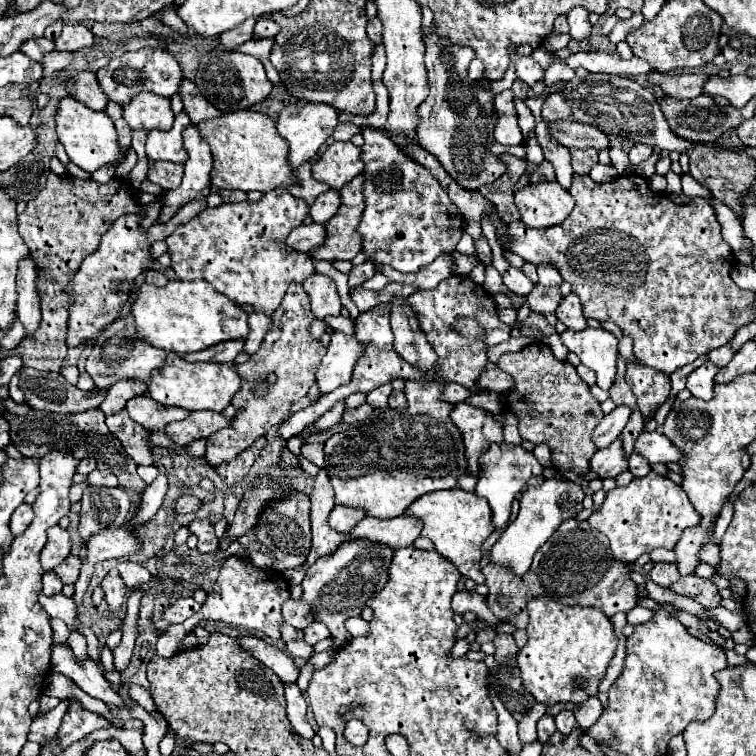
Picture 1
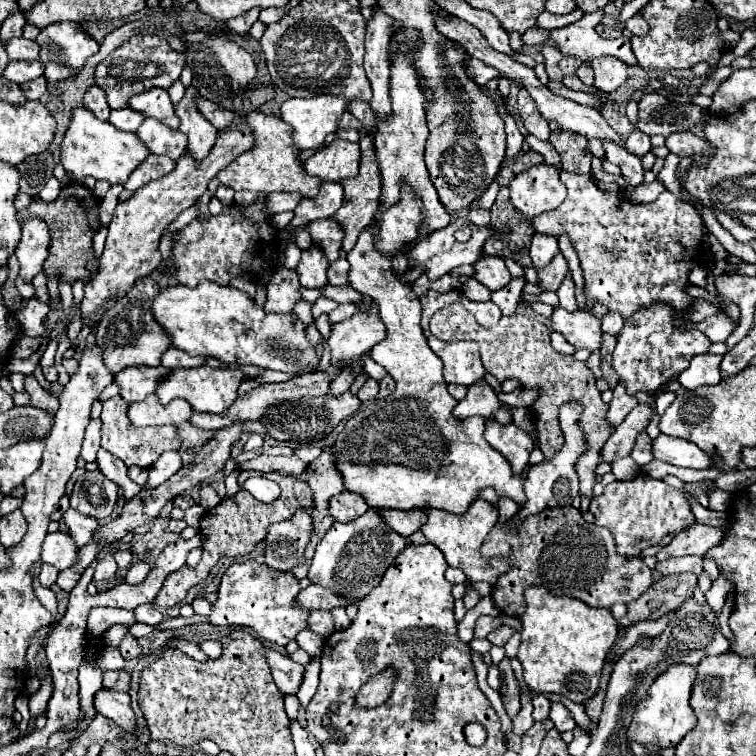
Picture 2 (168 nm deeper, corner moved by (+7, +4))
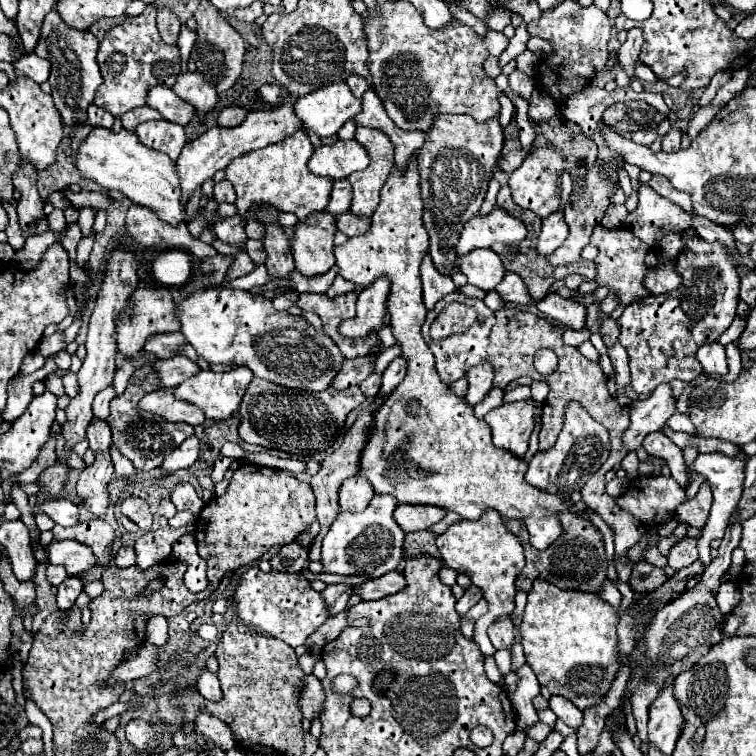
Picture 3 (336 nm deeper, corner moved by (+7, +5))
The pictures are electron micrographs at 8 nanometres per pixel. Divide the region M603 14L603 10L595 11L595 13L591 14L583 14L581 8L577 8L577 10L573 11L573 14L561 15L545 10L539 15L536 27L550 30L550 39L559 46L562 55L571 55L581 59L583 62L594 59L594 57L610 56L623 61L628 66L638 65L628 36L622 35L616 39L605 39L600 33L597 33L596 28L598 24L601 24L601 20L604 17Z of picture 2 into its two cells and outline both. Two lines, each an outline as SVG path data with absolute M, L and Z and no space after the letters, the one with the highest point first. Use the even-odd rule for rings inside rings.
M577 8L577 10L573 11L573 14L561 15L545 10L539 15L536 27L549 30L562 29L562 27L566 27L566 25L575 24L575 22L579 21L582 17L583 11L581 11L581 8Z
M603 10L583 14L583 17L575 24L550 30L550 39L559 46L562 55L571 55L583 62L594 57L610 56L623 61L628 66L638 65L628 36L605 39L597 33L596 28L598 24L601 24L603 14Z

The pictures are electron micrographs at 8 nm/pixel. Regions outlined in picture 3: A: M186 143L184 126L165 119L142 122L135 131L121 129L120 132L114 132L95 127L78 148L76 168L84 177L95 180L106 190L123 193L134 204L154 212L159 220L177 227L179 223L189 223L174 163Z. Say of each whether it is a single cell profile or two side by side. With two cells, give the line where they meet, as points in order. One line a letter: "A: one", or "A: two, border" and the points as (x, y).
A: two, border (134, 131), (137, 139), (142, 144), (164, 153), (173, 161)

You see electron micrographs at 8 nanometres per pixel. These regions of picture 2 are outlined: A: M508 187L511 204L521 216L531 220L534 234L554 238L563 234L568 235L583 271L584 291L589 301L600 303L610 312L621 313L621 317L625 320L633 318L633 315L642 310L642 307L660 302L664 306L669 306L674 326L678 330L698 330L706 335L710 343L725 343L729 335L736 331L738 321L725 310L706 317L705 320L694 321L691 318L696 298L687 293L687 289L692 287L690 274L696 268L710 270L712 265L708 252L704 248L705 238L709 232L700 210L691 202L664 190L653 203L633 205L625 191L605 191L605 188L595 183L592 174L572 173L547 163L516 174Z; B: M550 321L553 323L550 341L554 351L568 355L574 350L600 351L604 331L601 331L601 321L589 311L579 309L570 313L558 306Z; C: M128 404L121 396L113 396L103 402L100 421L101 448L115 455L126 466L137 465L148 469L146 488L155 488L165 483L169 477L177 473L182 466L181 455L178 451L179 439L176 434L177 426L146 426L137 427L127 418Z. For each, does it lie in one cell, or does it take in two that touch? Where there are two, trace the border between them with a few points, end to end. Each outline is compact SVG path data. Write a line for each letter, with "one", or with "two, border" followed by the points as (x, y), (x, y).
A: two, border (560, 170), (559, 178), (566, 190), (563, 200), (554, 209), (530, 219)
B: two, border (552, 331), (558, 332), (574, 349)
C: two, border (177, 450), (165, 451), (147, 468)

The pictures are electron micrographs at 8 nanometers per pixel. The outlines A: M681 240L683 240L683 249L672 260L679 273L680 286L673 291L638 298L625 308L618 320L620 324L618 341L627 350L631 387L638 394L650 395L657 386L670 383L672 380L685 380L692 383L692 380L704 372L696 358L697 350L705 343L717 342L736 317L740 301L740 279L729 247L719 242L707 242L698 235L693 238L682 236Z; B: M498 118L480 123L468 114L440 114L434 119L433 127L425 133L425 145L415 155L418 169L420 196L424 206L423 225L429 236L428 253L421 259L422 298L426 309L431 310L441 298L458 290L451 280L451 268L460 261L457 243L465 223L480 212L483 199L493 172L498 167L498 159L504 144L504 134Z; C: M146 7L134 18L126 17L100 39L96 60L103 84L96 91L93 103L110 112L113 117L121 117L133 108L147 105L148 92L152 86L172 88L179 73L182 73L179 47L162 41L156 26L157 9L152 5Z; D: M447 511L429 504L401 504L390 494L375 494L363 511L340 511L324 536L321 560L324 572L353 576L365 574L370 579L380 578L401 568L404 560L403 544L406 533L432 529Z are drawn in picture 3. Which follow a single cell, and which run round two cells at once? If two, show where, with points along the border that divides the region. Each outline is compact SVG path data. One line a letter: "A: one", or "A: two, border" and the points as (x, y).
A: one
B: two, border (428, 253), (434, 267), (450, 277)
C: one
D: two, border (399, 503), (393, 510), (393, 518), (405, 533)

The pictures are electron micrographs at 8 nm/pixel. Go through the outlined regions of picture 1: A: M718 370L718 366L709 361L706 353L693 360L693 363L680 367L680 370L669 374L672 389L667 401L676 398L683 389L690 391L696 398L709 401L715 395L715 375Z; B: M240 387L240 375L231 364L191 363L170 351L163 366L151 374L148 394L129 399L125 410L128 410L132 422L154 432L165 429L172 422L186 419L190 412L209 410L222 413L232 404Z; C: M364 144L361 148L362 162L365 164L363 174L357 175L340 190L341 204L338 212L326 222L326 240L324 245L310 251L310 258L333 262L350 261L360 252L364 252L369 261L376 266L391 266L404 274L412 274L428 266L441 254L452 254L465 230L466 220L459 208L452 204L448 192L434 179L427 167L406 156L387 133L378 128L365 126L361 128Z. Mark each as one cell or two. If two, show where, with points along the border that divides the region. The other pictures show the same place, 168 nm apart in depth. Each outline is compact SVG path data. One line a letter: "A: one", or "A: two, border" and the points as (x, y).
A: two, border (708, 360), (698, 366), (686, 378), (686, 388)
B: two, border (147, 395), (165, 406), (179, 406), (191, 411)
C: two, border (363, 173), (362, 193), (364, 207), (356, 227), (363, 250)

